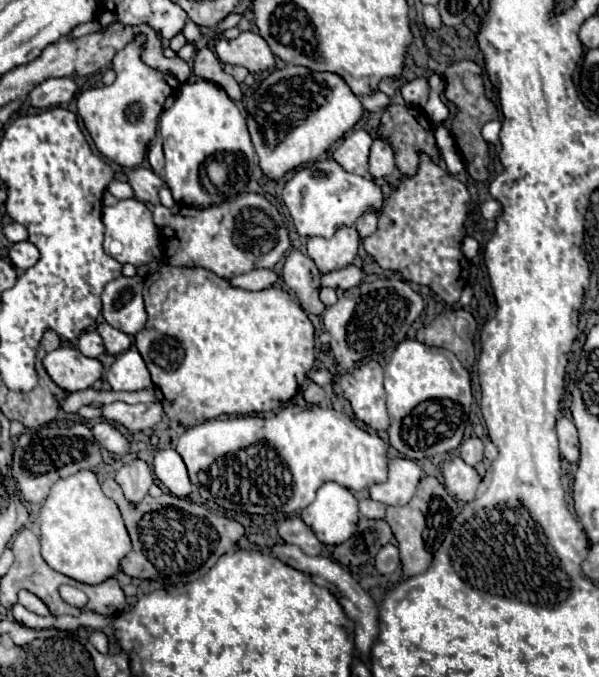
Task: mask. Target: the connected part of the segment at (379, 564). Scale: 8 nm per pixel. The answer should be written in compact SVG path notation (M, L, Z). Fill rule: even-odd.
M386 544L380 548L378 556L376 556L376 570L380 574L392 574L396 568L400 566L400 558L398 558L398 548L394 544Z

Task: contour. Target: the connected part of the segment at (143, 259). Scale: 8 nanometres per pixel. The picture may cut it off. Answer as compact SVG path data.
M128 198L128 200L118 200L114 206L106 206L102 210L102 222L104 222L104 250L118 260L120 264L146 264L152 258L162 256L162 240L160 240L160 232L152 220L152 212L144 206L144 202L136 200L136 198Z

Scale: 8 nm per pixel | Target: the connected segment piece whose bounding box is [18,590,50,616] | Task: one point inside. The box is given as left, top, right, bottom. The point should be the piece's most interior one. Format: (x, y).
(27, 599)

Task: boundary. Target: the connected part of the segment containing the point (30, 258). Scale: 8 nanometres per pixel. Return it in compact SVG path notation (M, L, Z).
M18 242L10 250L10 260L18 270L28 270L36 260L40 260L40 252L36 252L36 246L32 242Z

